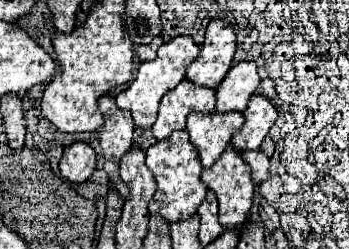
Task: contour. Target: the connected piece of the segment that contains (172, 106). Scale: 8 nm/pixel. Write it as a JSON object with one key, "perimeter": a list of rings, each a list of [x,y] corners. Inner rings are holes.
{"perimeter":[[[184,79],[178,87],[174,87],[172,91],[168,91],[162,97],[160,109],[158,109],[158,119],[152,125],[154,137],[158,141],[170,137],[172,131],[186,127],[188,113],[198,111],[198,113],[208,115],[214,111],[214,103],[216,103],[214,89],[198,87],[198,85],[190,83],[188,79]]]}

